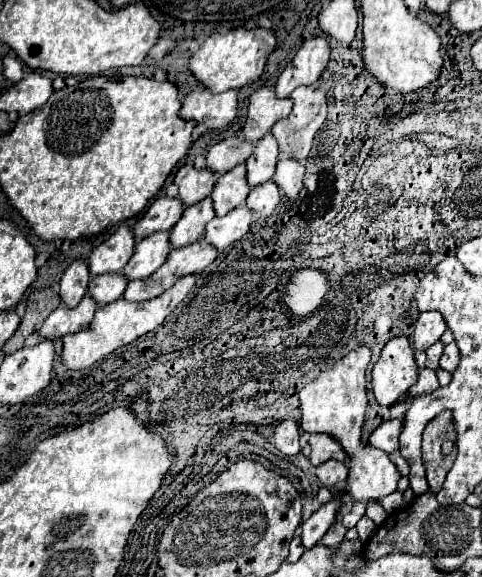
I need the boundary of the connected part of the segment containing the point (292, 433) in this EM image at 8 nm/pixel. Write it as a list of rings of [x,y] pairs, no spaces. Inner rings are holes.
[[[285,419],[275,427],[273,433],[273,441],[275,447],[285,453],[285,455],[297,455],[301,451],[299,447],[299,437],[301,437],[301,429],[299,423],[295,419]]]

